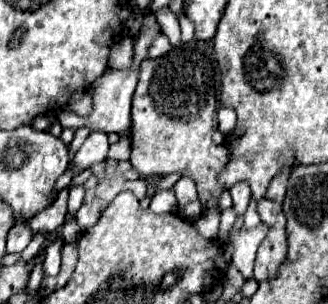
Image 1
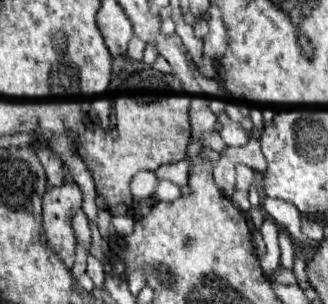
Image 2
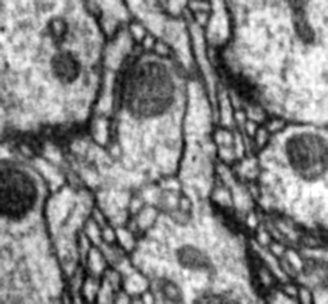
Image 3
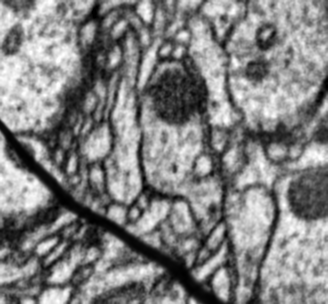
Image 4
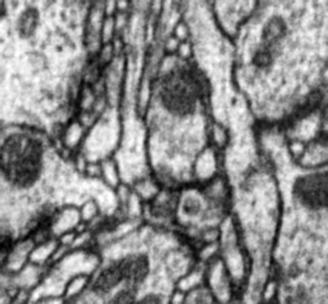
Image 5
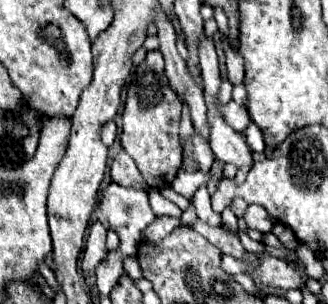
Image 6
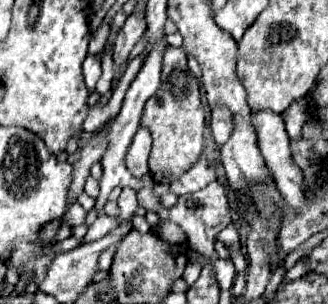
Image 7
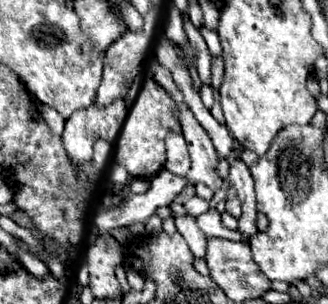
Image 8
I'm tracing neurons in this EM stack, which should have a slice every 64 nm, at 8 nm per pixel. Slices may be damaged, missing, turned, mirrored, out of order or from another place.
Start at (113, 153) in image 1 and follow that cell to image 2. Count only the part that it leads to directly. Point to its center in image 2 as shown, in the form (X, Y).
(213, 141)

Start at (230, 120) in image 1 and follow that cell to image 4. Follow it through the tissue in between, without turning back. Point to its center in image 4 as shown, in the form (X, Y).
(218, 140)

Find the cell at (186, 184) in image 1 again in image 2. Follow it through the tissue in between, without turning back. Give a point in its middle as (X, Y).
(145, 185)

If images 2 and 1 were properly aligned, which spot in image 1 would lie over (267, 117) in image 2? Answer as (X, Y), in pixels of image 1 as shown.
(61, 134)

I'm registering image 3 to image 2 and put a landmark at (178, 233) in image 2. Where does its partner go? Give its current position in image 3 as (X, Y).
(177, 245)

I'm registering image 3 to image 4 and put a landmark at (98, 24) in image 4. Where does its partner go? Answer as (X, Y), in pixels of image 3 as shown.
(223, 17)

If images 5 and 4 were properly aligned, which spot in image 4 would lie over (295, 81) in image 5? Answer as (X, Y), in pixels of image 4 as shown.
(291, 86)

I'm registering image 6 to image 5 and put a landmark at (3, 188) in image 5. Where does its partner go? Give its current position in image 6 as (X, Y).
(324, 188)

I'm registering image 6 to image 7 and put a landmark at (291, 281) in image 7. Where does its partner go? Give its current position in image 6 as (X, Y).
(36, 281)

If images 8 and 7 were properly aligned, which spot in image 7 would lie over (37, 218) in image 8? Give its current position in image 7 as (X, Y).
(306, 212)

